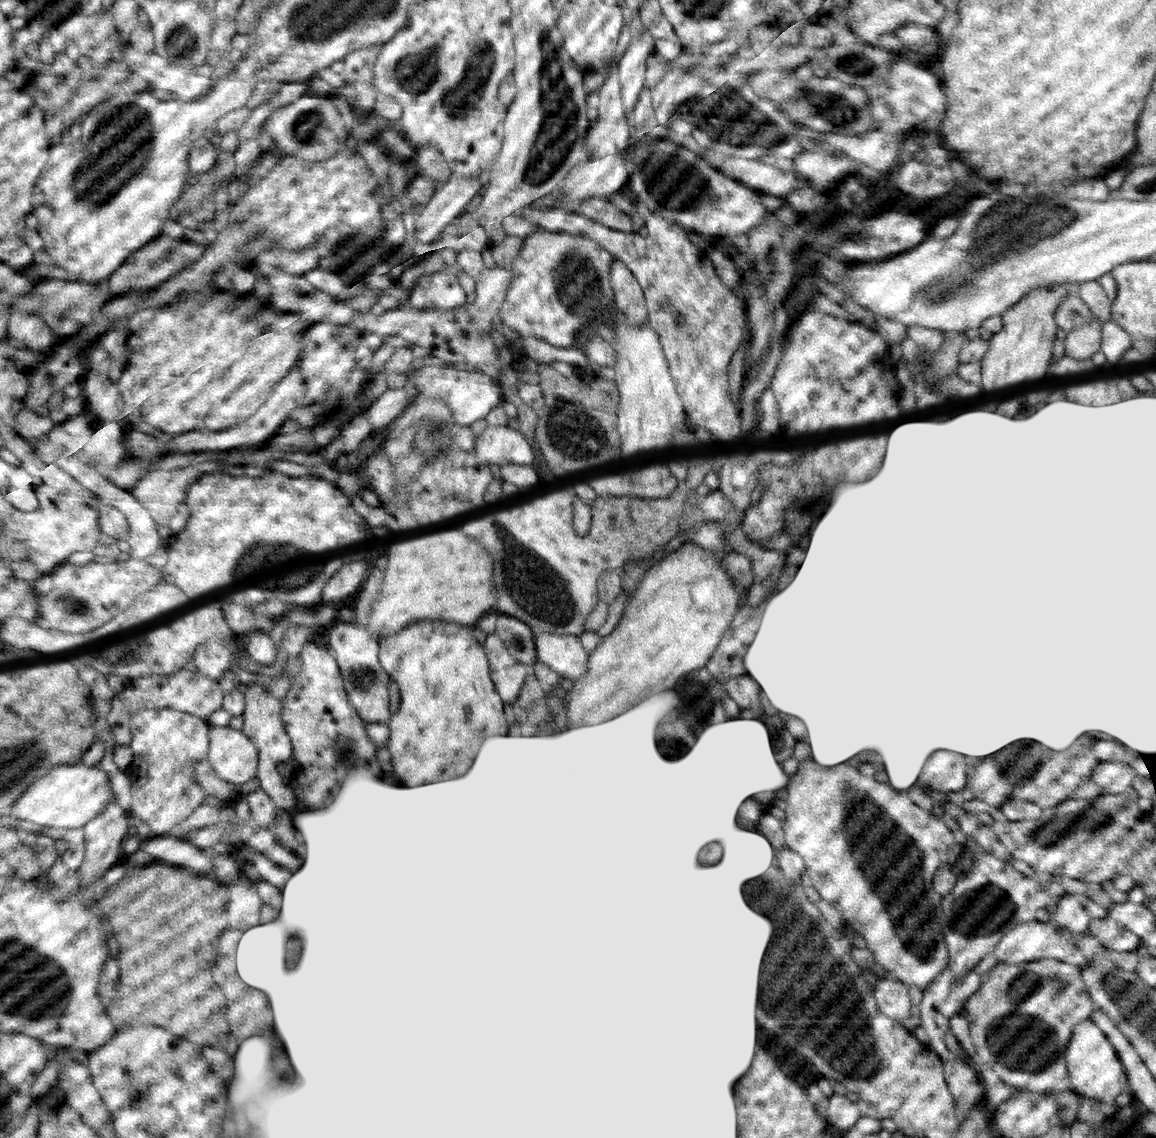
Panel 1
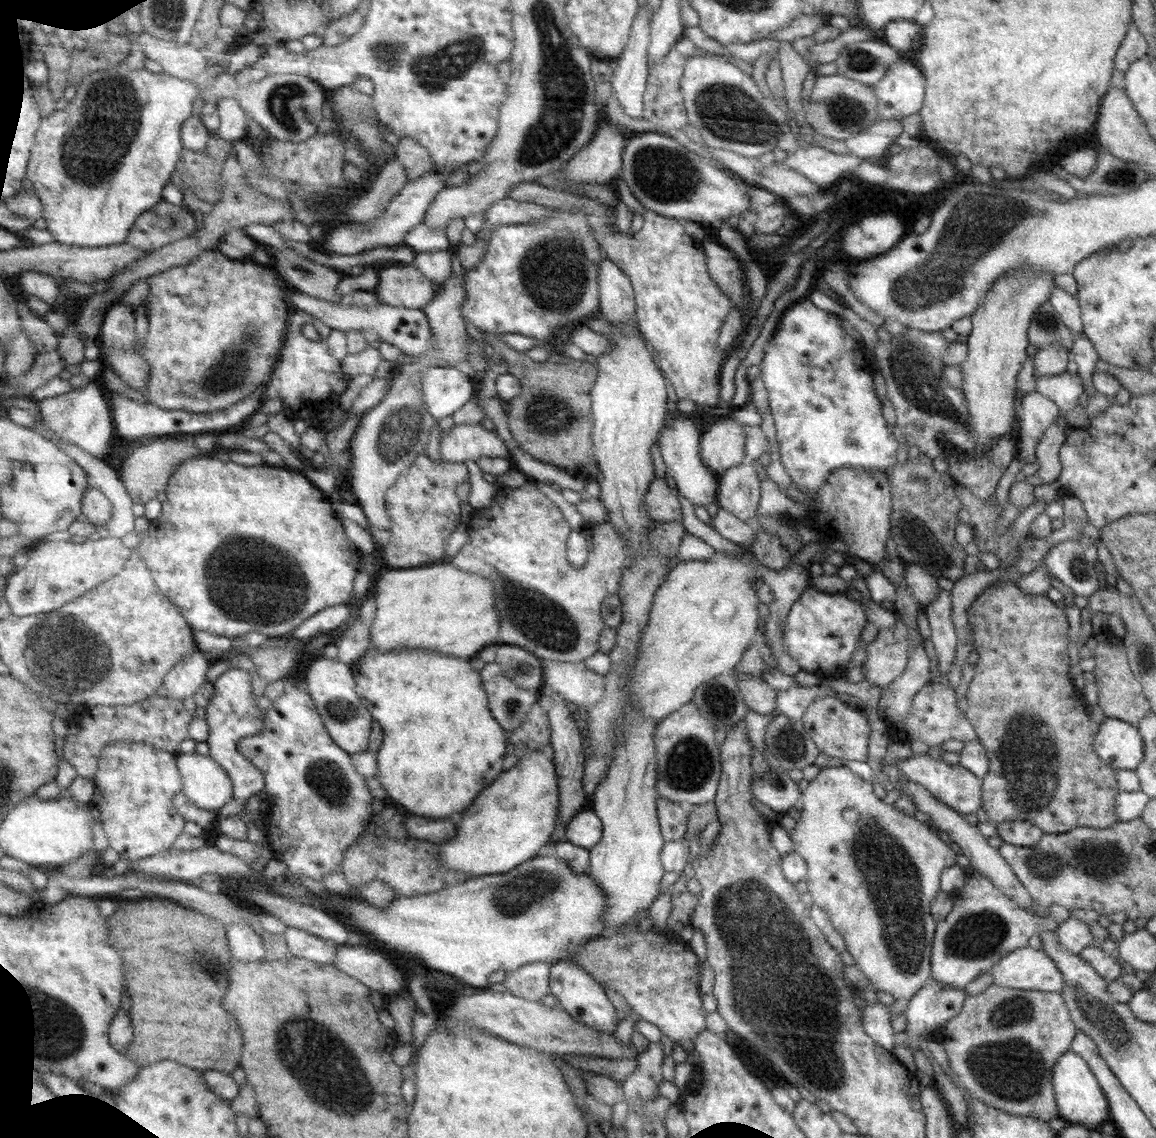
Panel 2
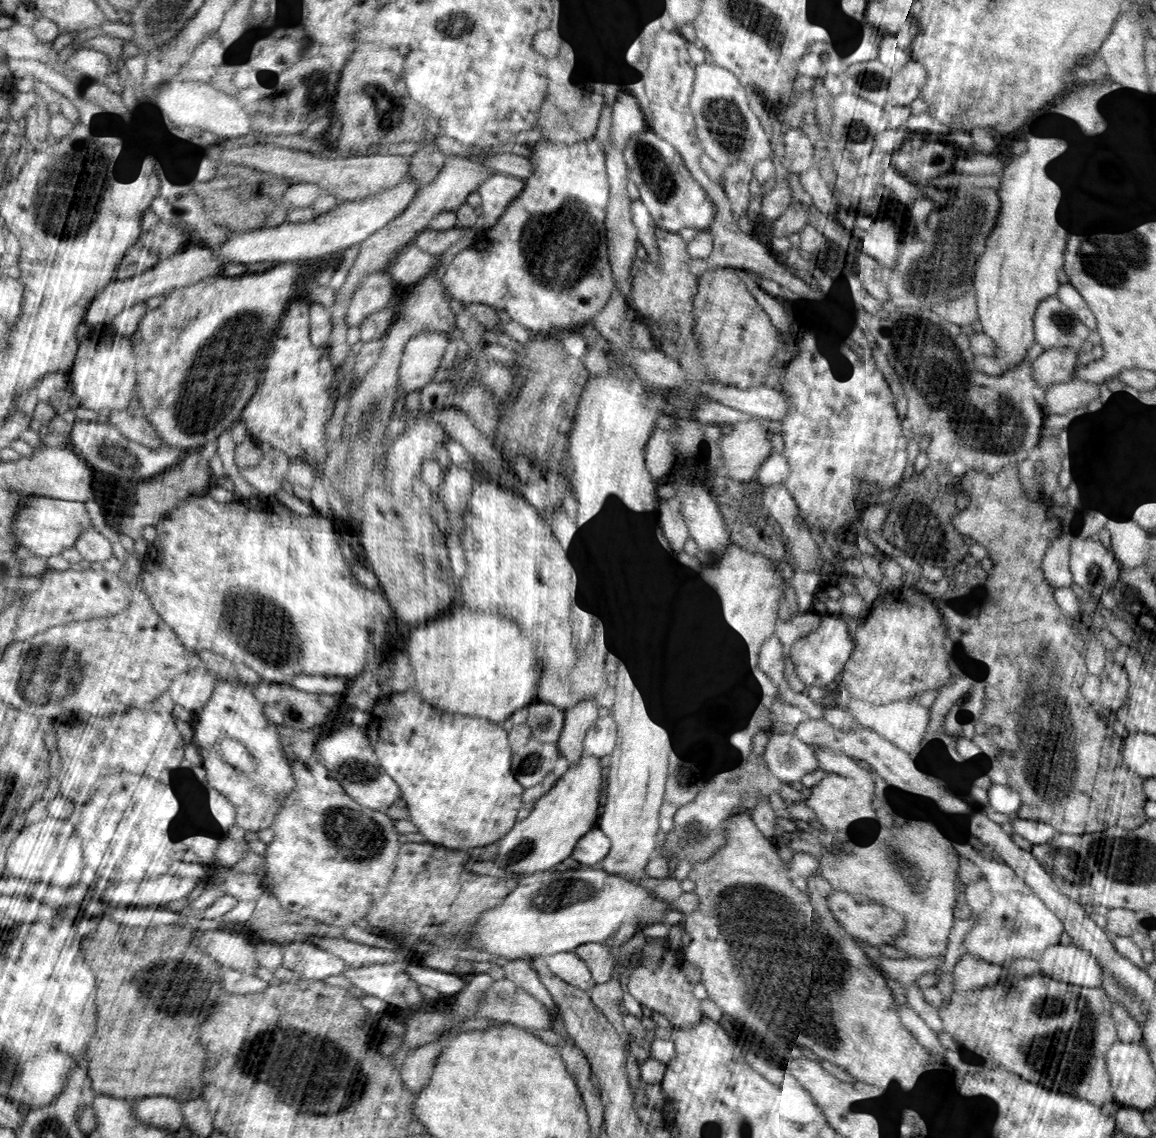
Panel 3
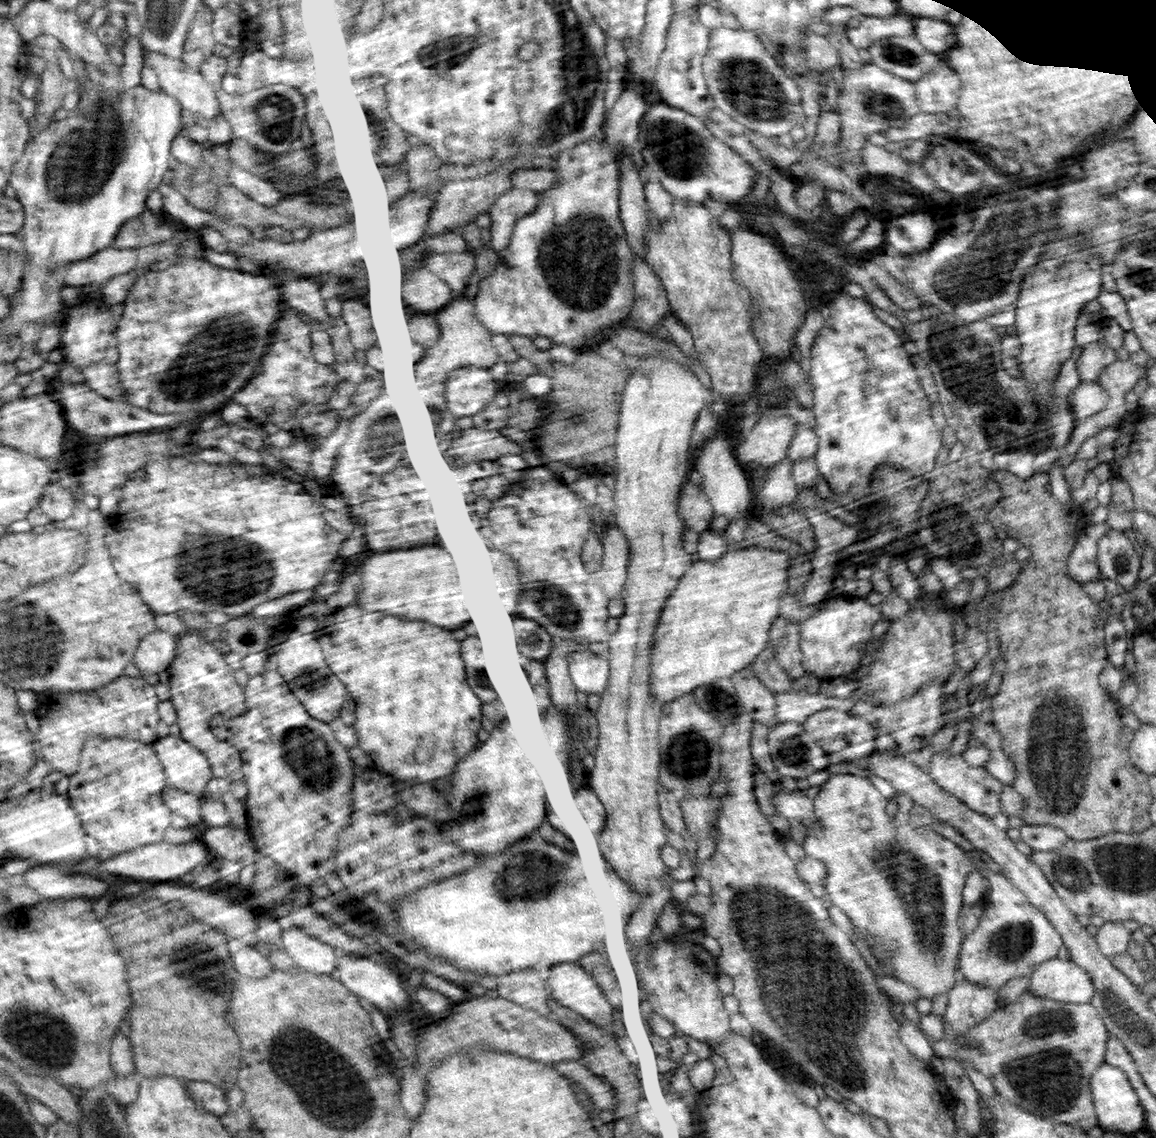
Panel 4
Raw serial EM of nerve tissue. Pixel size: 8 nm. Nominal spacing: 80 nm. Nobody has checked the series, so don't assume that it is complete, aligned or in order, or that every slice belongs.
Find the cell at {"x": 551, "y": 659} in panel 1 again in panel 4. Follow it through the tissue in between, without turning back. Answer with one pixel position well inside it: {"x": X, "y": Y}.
{"x": 589, "y": 671}

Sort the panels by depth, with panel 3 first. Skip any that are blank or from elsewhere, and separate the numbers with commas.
3, 4, 2, 1

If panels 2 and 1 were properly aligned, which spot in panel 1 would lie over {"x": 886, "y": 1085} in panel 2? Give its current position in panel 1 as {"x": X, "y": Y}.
{"x": 911, "y": 1066}

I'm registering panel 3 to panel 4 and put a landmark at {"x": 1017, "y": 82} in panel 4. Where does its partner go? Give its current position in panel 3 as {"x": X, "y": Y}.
{"x": 973, "y": 63}

